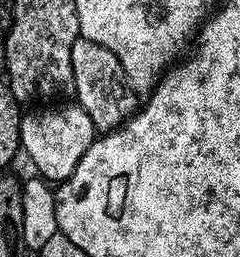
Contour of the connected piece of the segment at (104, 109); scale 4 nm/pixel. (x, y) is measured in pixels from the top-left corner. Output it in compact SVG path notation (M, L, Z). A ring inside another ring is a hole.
M79 38L73 44L73 76L75 77L74 97L77 105L89 112L89 120L93 120L96 131L117 130L124 122L130 120L137 109L136 91L127 83L125 72L109 52L109 48L101 48L101 44L93 44L89 40Z

